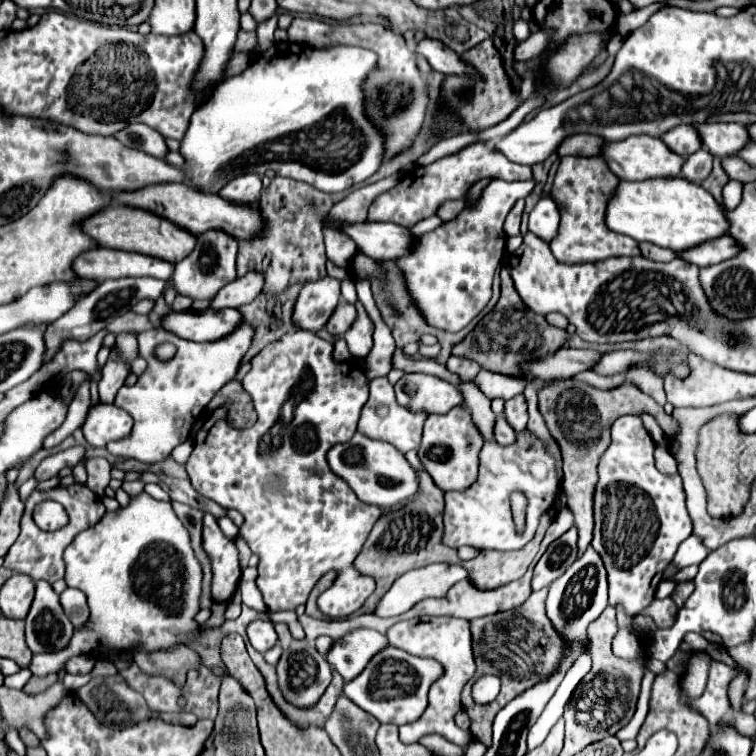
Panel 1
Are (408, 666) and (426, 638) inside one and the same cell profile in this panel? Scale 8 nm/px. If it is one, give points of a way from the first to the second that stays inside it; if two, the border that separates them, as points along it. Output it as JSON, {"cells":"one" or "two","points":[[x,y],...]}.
{"cells":"two","points":[[390,644],[415,657],[434,659],[443,666],[443,674],[430,686],[430,691],[428,692],[429,706],[419,719]]}

